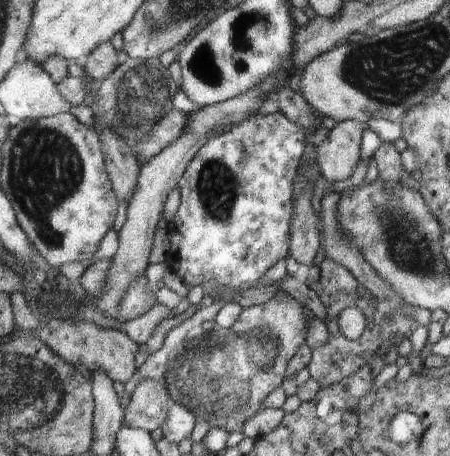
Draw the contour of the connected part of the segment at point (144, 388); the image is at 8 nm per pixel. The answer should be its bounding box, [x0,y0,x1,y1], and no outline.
[123,378,171,432]

